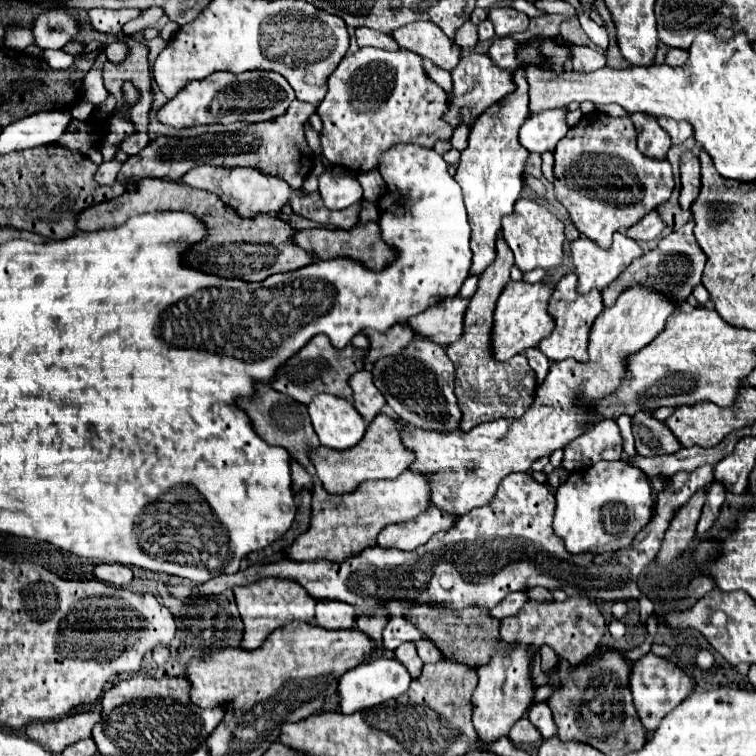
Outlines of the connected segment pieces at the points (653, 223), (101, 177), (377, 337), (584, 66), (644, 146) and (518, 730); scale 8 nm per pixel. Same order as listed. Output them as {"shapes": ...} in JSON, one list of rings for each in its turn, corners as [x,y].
{"shapes":[[[[651,211],[647,217],[643,217],[639,223],[635,223],[633,227],[627,229],[627,237],[631,237],[633,241],[651,241],[657,239],[661,235],[661,231],[665,229],[665,223],[661,221],[657,211]]],[[[107,161],[107,163],[101,163],[99,165],[99,171],[95,175],[95,181],[103,183],[103,185],[111,185],[115,179],[117,179],[117,173],[121,171],[121,163],[119,161]]],[[[393,325],[385,333],[367,329],[365,335],[371,343],[369,351],[367,351],[367,359],[371,363],[375,363],[377,359],[383,359],[391,353],[399,353],[399,349],[403,349],[403,345],[407,345],[413,339],[413,331],[407,325]]],[[[569,45],[569,53],[571,53],[571,61],[575,69],[581,71],[591,71],[591,69],[599,69],[605,65],[605,55],[589,49],[589,47],[577,47],[577,45]]],[[[633,113],[631,119],[635,127],[641,129],[641,133],[637,135],[639,151],[651,159],[667,159],[667,151],[671,149],[671,139],[667,137],[667,133],[663,133],[663,129],[659,129],[657,121],[643,113]]],[[[523,717],[523,719],[519,719],[513,727],[511,727],[511,731],[509,731],[509,735],[507,735],[515,745],[521,745],[521,743],[535,743],[535,741],[541,741],[541,735],[539,735],[539,731],[529,723],[529,719],[527,717]]]]}

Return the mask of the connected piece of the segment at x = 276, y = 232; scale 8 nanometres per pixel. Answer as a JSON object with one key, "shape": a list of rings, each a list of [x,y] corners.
{"shape":[[[141,179],[135,191],[127,191],[113,201],[85,209],[77,217],[77,229],[79,231],[111,229],[123,225],[129,217],[139,215],[143,211],[187,211],[197,215],[201,223],[207,227],[207,235],[183,253],[183,265],[209,275],[257,283],[275,273],[301,269],[315,259],[311,257],[311,253],[303,253],[303,249],[291,245],[295,229],[291,229],[287,221],[275,215],[257,215],[253,219],[239,219],[237,213],[233,213],[233,209],[227,209],[227,205],[223,205],[223,201],[215,197],[215,193],[193,189],[181,181]]]}

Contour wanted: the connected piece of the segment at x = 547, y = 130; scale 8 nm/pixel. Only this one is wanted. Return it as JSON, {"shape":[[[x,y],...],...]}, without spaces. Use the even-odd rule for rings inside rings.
{"shape":[[[551,109],[547,113],[531,115],[519,131],[519,143],[527,151],[535,153],[555,149],[559,139],[569,131],[565,123],[565,113],[567,109]]]}

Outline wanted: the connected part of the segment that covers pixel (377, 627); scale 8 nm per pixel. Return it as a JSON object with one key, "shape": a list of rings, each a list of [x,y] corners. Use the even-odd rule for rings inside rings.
{"shape":[[[357,617],[355,620],[355,629],[361,629],[367,633],[373,641],[379,641],[379,633],[383,631],[383,625],[387,623],[387,617]]]}

